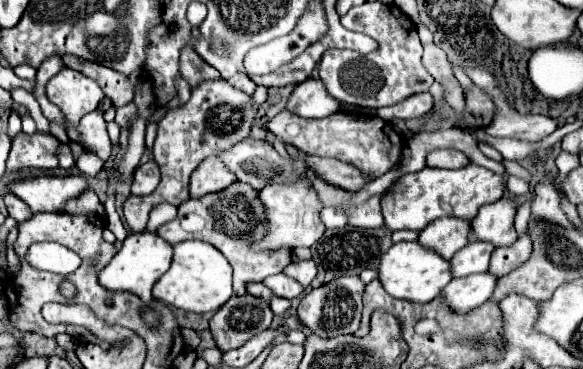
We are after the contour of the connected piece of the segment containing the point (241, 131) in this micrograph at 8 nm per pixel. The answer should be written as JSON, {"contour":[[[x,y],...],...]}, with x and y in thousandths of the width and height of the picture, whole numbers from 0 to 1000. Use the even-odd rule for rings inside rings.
{"contour":[[[350,217],[333,244],[319,282],[295,293],[271,336],[271,369],[264,385],[264,434],[274,450],[278,488],[271,509],[254,531],[223,531],[213,547],[213,591],[226,629],[247,629],[254,580],[268,553],[288,547],[309,558],[326,537],[322,488],[329,461],[353,428],[398,390],[419,379],[429,358],[429,336],[439,314],[443,287],[432,282],[429,260],[395,233],[388,217]],[[370,287],[388,287],[388,304],[364,304]]]}

